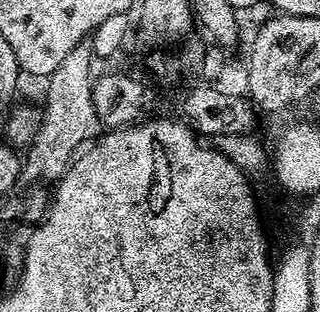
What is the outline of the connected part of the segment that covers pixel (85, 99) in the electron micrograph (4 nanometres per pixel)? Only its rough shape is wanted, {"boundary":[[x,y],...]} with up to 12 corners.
{"boundary":[[93,43],[48,75],[22,183],[56,183],[102,133]]}

